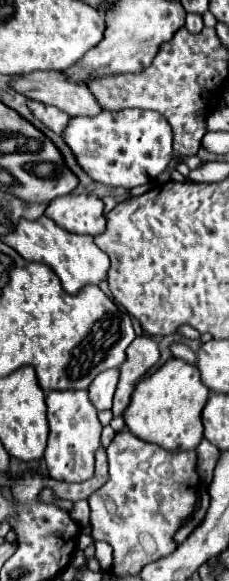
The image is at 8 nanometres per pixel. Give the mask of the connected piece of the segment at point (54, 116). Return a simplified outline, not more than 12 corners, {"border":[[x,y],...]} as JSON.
{"border":[[29,101],[31,113],[51,131],[63,133],[69,115],[57,107]]}

